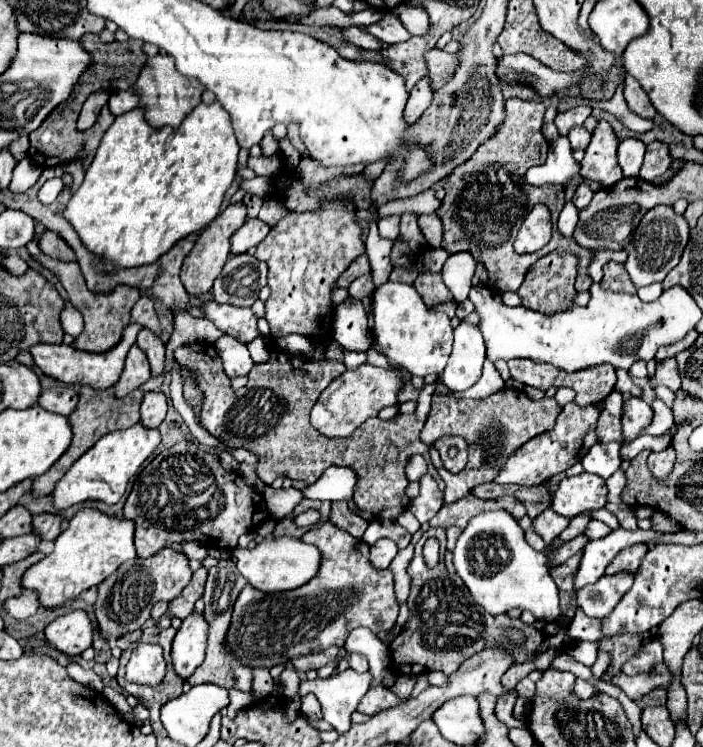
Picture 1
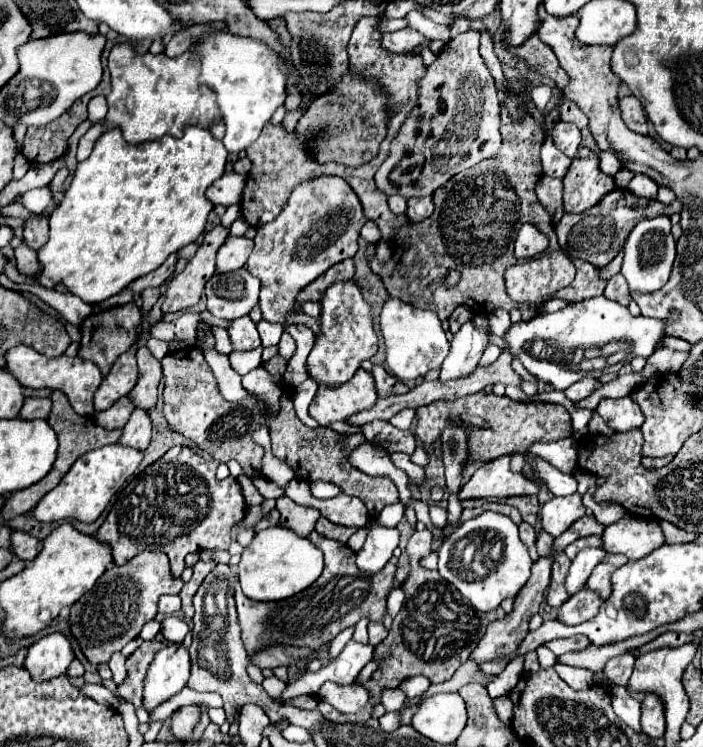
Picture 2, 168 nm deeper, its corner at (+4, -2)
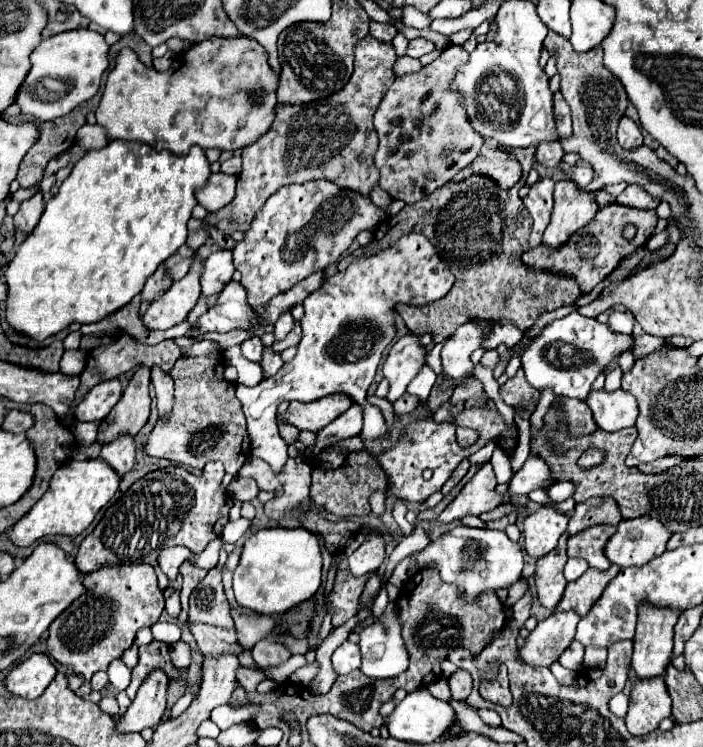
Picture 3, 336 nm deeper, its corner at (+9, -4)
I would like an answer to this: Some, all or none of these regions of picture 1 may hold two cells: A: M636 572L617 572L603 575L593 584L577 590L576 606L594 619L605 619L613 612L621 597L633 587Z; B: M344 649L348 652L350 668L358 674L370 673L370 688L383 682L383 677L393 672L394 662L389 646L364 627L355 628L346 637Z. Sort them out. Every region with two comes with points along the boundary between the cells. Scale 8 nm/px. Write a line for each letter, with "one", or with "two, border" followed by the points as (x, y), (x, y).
A: one
B: two, border (348, 653), (360, 653), (367, 660), (368, 672)

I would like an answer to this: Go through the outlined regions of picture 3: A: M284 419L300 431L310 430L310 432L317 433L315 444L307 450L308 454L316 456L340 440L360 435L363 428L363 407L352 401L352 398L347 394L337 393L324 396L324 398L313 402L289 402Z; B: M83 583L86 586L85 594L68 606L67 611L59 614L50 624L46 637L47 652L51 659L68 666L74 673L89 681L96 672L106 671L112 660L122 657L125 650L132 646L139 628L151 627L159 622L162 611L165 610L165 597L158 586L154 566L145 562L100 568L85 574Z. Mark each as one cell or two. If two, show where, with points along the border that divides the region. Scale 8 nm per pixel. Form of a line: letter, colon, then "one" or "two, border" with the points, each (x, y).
A: two, border (355, 403), (336, 417), (317, 433)
B: one

